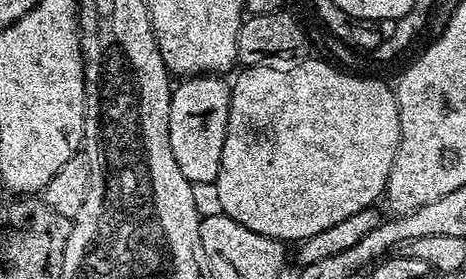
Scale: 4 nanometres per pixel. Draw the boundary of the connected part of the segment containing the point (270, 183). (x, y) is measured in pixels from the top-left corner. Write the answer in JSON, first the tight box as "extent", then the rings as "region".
{"extent":[217,60,401,244],"region":[[[306,60],[295,66],[288,66],[286,70],[267,68],[266,66],[247,66],[241,75],[231,82],[231,112],[227,120],[227,136],[223,140],[223,164],[219,168],[217,187],[219,201],[223,204],[222,214],[231,216],[243,228],[251,228],[251,232],[259,232],[268,238],[280,238],[286,244],[297,244],[302,240],[331,228],[333,224],[347,219],[361,209],[372,207],[385,192],[385,185],[393,167],[393,161],[399,148],[401,139],[401,125],[399,124],[399,108],[394,87],[377,78],[356,78],[353,74],[344,74],[325,62]]]}

